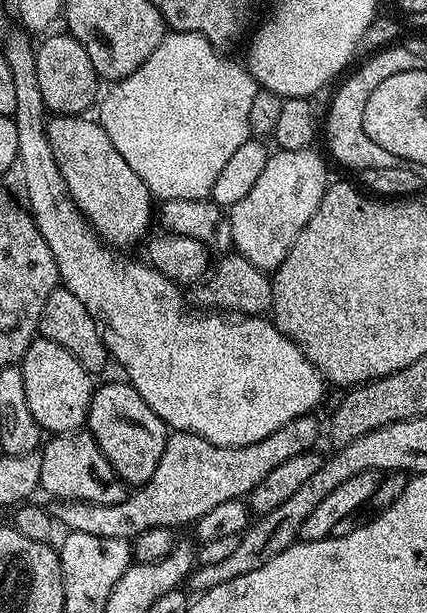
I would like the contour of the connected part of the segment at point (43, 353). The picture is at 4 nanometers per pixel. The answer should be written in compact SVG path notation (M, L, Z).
M38 336L27 347L19 368L31 415L35 415L35 423L39 423L46 434L76 433L86 424L95 377L79 363L75 363L75 358L67 355L59 343L51 343L46 337Z

